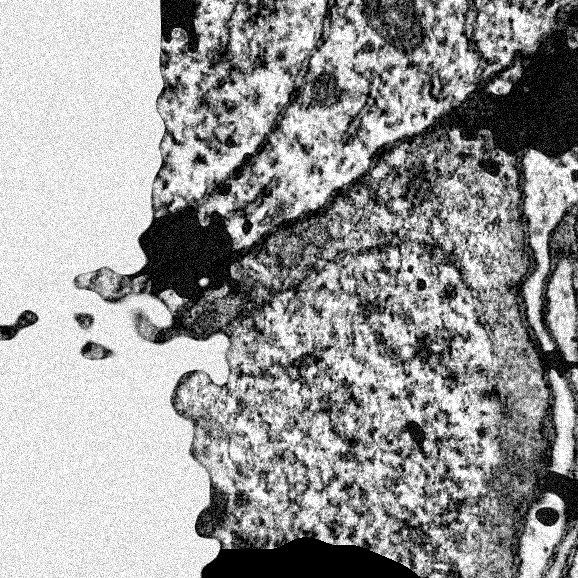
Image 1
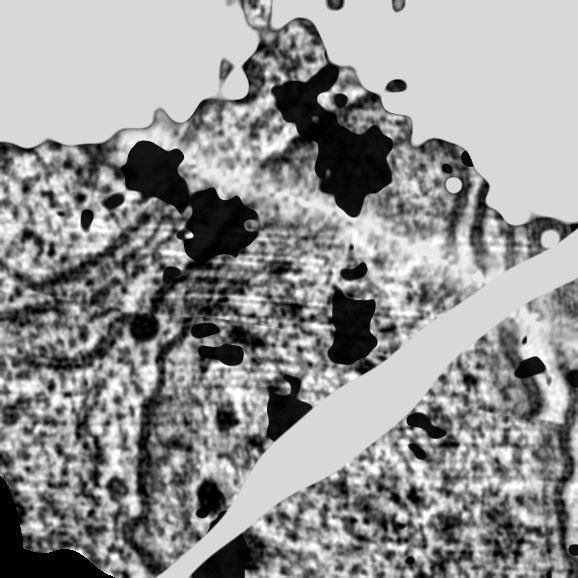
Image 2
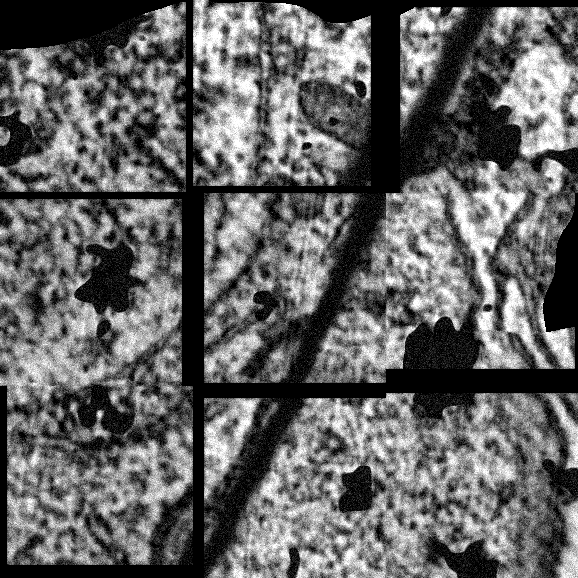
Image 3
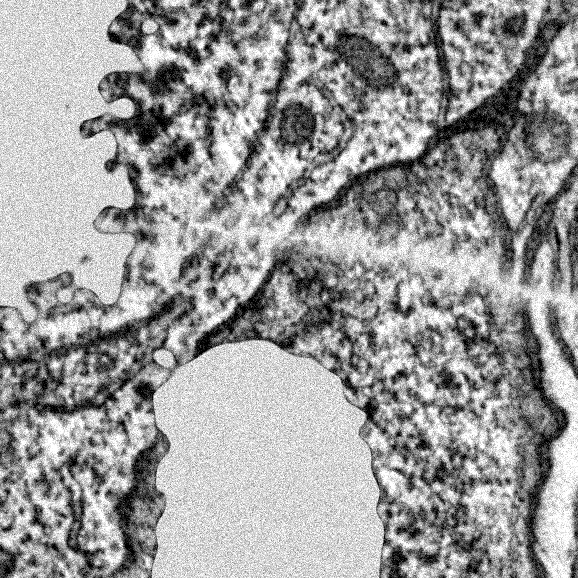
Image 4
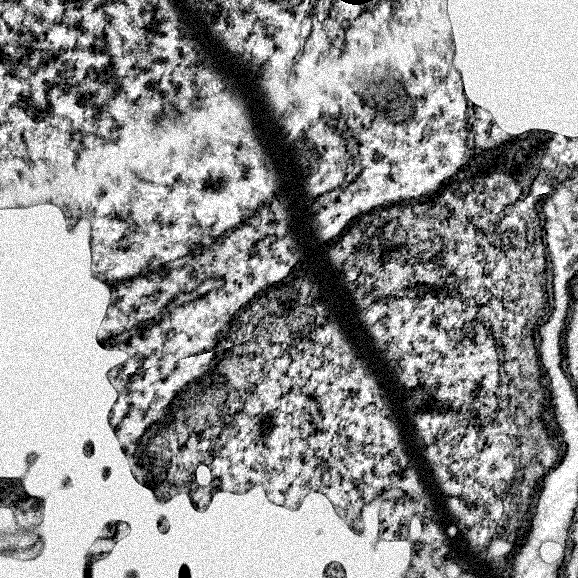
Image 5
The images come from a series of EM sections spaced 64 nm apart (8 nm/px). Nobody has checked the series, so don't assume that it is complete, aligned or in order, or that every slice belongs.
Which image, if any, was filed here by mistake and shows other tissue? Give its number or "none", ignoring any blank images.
none

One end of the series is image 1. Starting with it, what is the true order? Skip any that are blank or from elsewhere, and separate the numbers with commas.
1, 3, 5, 4, 2

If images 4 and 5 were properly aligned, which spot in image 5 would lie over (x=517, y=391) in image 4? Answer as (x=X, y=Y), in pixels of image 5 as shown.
(x=513, y=421)

